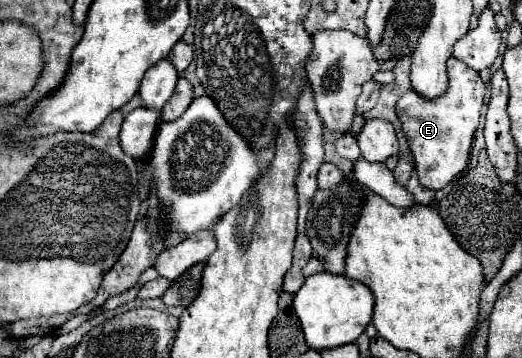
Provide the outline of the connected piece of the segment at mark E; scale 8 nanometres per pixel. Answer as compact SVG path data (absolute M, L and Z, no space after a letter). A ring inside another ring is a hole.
M451 57L447 61L449 89L437 97L437 101L425 101L421 93L409 89L397 101L397 119L401 121L403 135L409 143L409 151L415 161L419 181L427 189L443 189L455 175L467 169L469 151L479 127L479 115L485 99L485 85L477 71Z

